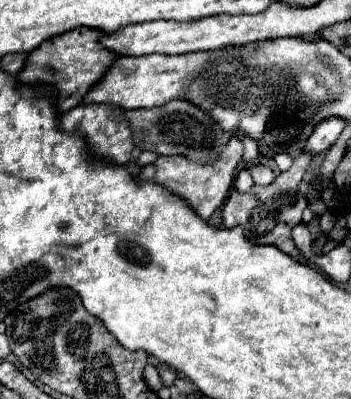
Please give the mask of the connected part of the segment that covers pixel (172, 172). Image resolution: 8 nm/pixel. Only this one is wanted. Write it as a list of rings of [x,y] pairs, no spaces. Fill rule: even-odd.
[[[231,136],[225,150],[219,156],[215,156],[211,164],[193,164],[191,160],[185,160],[185,156],[157,156],[157,160],[153,162],[157,168],[153,182],[167,188],[175,196],[183,198],[203,220],[207,220],[219,206],[223,206],[231,190],[233,174],[237,164],[241,162],[241,156],[243,156],[243,144],[237,136]]]

